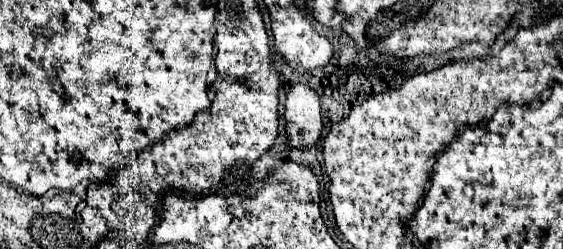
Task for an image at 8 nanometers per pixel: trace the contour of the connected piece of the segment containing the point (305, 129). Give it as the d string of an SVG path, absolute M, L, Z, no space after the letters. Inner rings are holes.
M297 83L287 93L285 135L291 149L309 149L321 137L321 107L317 93L307 83Z

